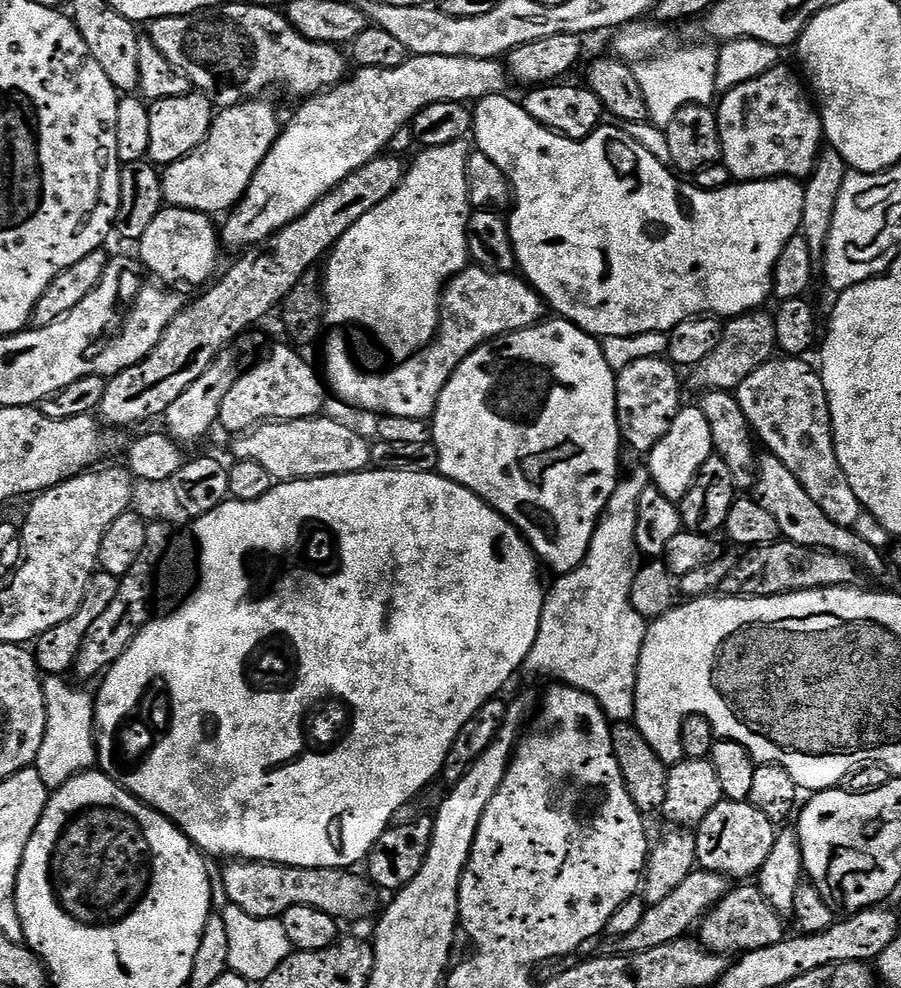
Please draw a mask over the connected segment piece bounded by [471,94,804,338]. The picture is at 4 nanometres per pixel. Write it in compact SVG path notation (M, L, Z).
M497 94L494 96L484 96L480 100L475 101L472 108L472 130L471 135L476 136L475 147L482 154L486 154L486 158L490 158L490 162L494 162L494 166L498 166L498 170L502 170L508 176L508 182L512 186L514 193L514 203L511 205L510 213L507 217L508 233L512 239L512 249L516 255L516 262L518 265L518 272L523 279L527 280L528 285L533 288L545 302L550 305L557 317L569 320L571 324L576 324L583 332L588 332L591 336L597 338L603 338L606 336L633 336L634 334L650 334L651 332L669 333L674 326L678 326L678 322L686 322L691 316L707 316L709 314L717 318L731 318L733 316L741 316L747 312L757 311L761 307L760 304L764 299L769 299L772 291L772 271L774 266L778 262L778 258L782 254L782 250L786 246L786 242L790 242L790 238L794 238L800 232L800 223L802 222L802 198L804 197L804 185L799 179L789 178L786 176L777 176L774 180L746 180L743 182L733 182L728 185L727 188L719 188L713 192L703 192L702 189L695 186L689 186L684 188L680 192L680 184L677 173L673 171L667 164L663 164L654 158L653 154L650 154L649 150L646 150L635 141L634 138L627 136L620 126L612 126L614 128L607 128L607 126L601 126L595 128L588 137L584 140L571 140L565 136L558 136L555 132L551 132L548 128L542 127L538 122L534 122L534 118L530 118L530 114L526 114L526 110L516 101L511 100L508 94Z

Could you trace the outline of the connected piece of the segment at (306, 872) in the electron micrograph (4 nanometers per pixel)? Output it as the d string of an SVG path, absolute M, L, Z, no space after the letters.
M237 859L235 862L228 862L224 868L224 892L228 895L226 898L228 904L238 906L238 910L246 910L246 914L254 914L254 918L279 918L284 915L286 910L290 910L290 906L314 906L318 910L322 910L326 914L344 920L364 920L367 916L375 917L378 912L376 908L377 889L374 887L371 880L363 875L355 876L355 871L341 870L339 868L299 868L298 866L286 866L285 864L264 864L261 860L242 860Z

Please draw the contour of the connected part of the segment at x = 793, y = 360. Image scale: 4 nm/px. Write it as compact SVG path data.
M794 356L773 358L766 361L750 378L746 378L734 390L736 400L742 406L742 414L746 414L749 426L752 427L755 439L765 444L767 451L777 456L784 463L786 470L802 482L806 494L826 510L826 518L834 518L838 526L852 528L862 517L862 509L854 490L850 490L850 482L846 482L846 474L836 457L832 441L832 419L830 406L826 398L826 386L822 386L822 378L815 367L807 364L807 359Z

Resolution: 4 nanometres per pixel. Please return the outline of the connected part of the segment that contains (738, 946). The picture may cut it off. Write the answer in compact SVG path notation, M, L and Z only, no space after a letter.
M736 886L729 890L700 921L698 939L708 951L721 954L729 954L728 952L743 954L762 950L766 946L774 946L786 939L785 917L779 916L774 906L770 906L770 902L762 898L759 887L744 887L748 886Z

